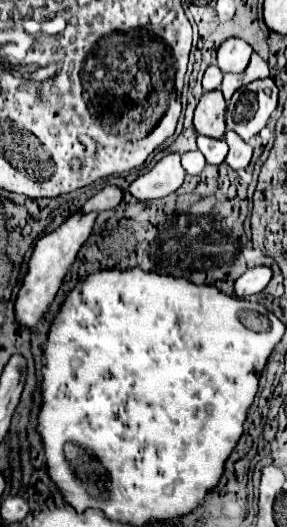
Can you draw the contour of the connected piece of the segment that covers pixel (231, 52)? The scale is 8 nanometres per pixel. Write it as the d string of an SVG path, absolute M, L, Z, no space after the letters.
M226 39L218 49L218 67L222 73L242 73L248 67L252 47L242 39Z

